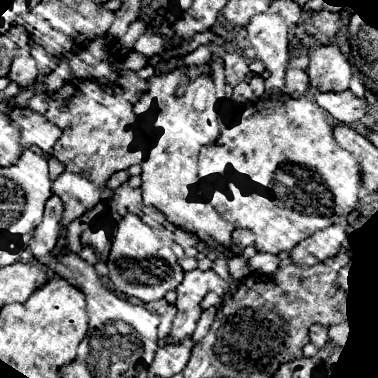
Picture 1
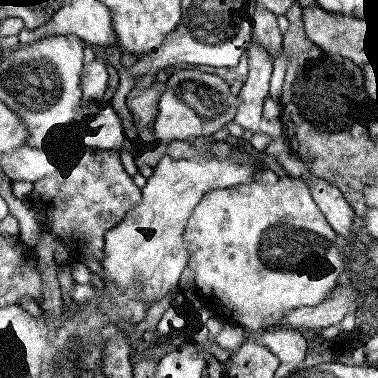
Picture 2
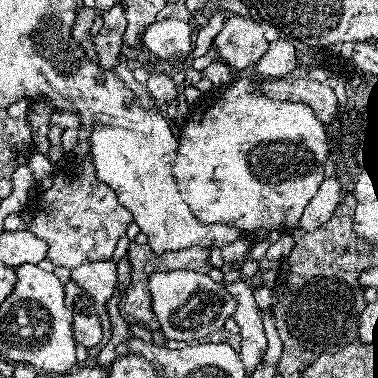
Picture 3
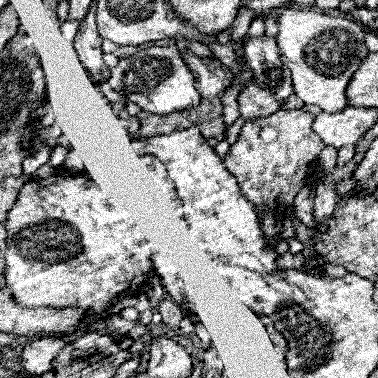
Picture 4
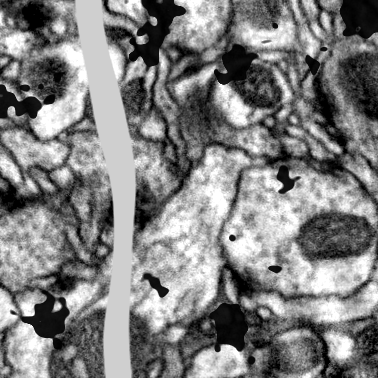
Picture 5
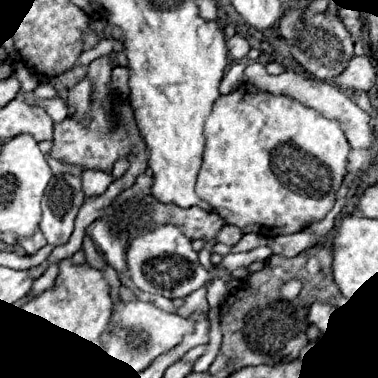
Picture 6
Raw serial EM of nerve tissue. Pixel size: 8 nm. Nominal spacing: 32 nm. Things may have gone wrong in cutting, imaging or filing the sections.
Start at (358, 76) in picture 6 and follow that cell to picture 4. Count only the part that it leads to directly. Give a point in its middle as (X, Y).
(37, 357)

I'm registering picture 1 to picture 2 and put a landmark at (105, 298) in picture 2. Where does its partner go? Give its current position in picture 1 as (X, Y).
(166, 52)

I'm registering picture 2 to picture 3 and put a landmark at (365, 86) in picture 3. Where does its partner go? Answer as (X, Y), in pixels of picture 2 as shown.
(375, 322)

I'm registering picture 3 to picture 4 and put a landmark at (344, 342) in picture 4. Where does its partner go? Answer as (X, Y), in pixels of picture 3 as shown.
(15, 34)

